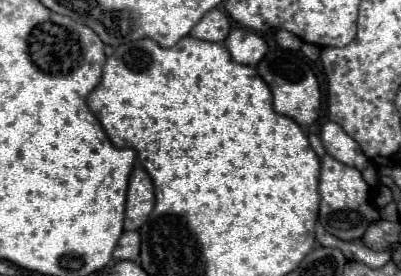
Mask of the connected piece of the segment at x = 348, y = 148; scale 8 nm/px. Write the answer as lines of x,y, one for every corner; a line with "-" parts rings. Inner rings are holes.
325,122
325,126
321,128
321,142
327,154
331,154
335,160
347,166
355,166
357,170
363,170
369,164
367,156
359,150
359,144
351,136
347,136
343,128
335,122

